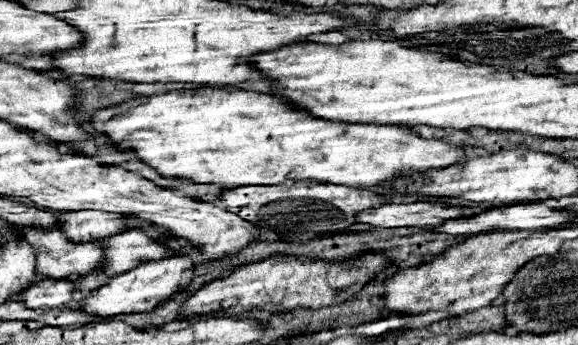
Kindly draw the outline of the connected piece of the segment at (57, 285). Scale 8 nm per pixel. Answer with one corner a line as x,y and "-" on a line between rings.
35,279
21,293
21,301
29,309
53,309
65,307
65,303
75,295
75,283
67,279

